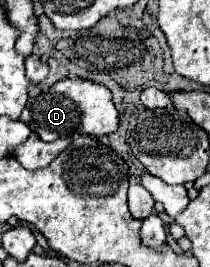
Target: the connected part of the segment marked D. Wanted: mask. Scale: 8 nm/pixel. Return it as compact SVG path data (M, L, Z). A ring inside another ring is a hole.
M61 79L47 91L31 95L19 119L27 123L29 129L35 131L43 141L73 137L73 133L99 139L119 129L119 111L111 101L111 91L99 83L85 79Z

